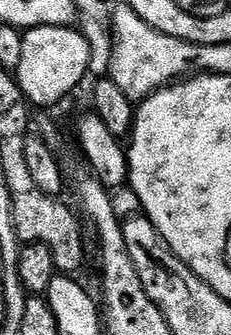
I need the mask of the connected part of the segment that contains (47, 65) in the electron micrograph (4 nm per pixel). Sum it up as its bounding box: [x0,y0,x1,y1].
[16,27,89,109]

